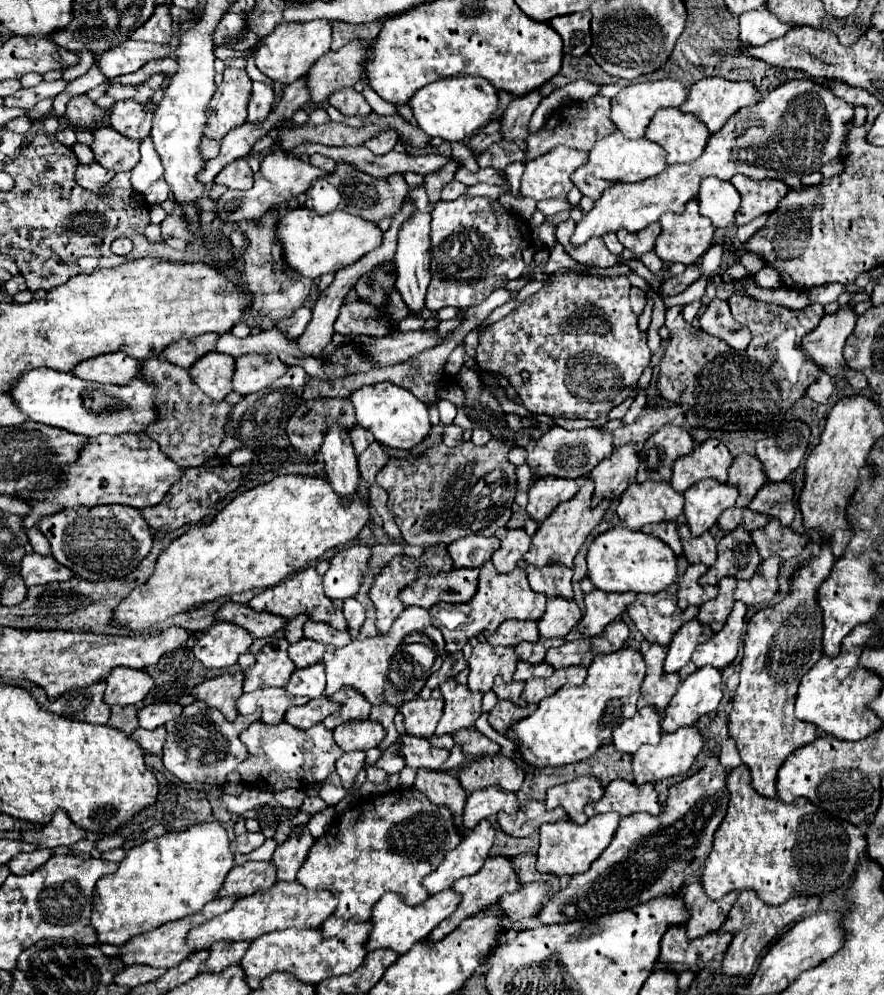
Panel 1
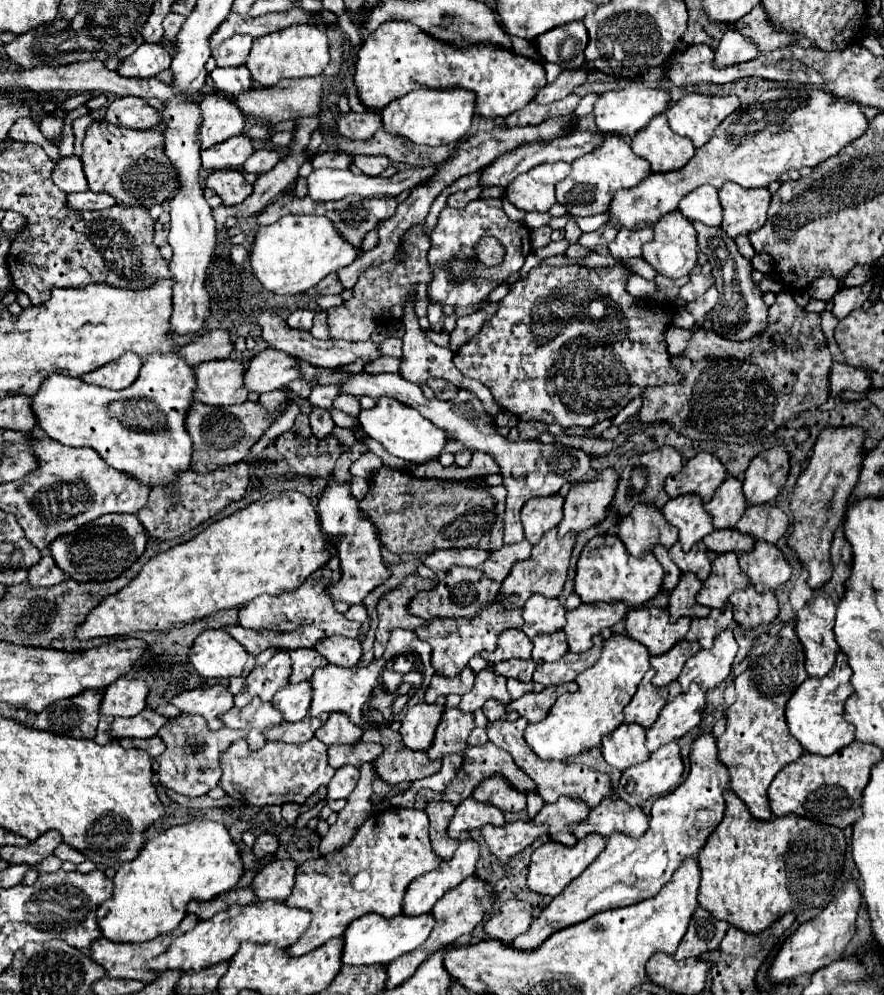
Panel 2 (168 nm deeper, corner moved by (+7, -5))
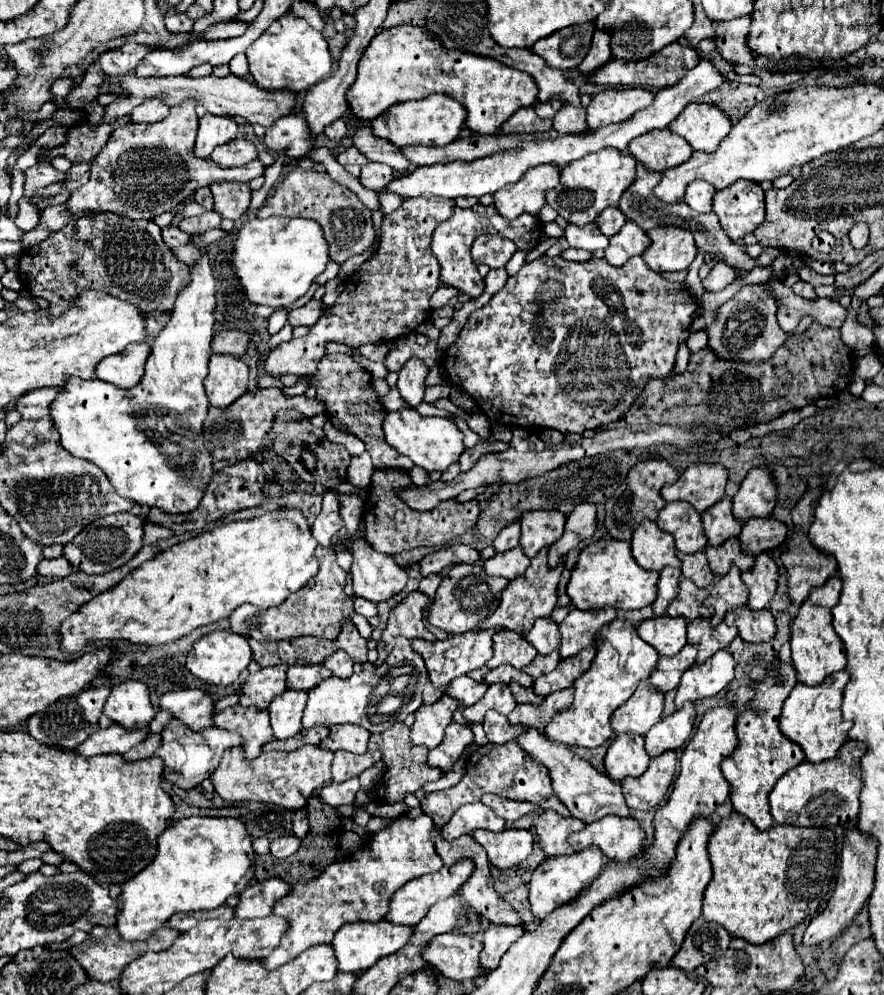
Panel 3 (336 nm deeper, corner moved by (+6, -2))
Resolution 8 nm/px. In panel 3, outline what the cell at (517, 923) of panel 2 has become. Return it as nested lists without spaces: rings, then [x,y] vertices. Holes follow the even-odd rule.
[[[491,924],[487,928],[485,938],[483,938],[485,948],[481,950],[481,966],[485,970],[483,974],[489,974],[499,966],[503,952],[507,952],[507,948],[515,940],[519,940],[519,936],[523,936],[521,926],[495,926],[495,924]]]

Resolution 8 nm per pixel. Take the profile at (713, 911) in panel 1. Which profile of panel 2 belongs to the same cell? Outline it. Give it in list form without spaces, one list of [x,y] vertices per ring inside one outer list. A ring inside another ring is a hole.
[[[708,913],[700,921],[690,921],[688,931],[682,937],[674,957],[676,959],[688,959],[688,957],[698,957],[704,951],[716,949],[722,941],[726,929],[728,929],[726,921],[720,921],[720,919],[714,919],[714,917],[710,919]]]

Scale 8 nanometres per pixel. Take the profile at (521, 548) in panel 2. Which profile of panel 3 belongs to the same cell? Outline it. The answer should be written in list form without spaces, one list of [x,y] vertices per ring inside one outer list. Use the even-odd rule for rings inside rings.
[[[517,546],[513,550],[507,550],[503,554],[495,554],[493,558],[485,560],[483,568],[489,576],[503,576],[507,580],[513,580],[513,578],[525,574],[525,570],[529,568],[529,558]]]

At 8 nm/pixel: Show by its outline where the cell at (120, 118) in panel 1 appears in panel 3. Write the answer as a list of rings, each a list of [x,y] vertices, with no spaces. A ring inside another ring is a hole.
[[[145,100],[143,104],[139,104],[137,108],[133,108],[131,118],[135,122],[143,122],[143,124],[155,124],[159,120],[165,120],[169,112],[169,106],[163,104],[161,100]]]

